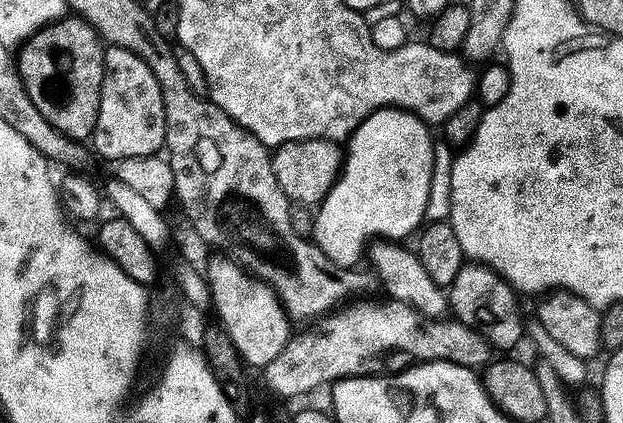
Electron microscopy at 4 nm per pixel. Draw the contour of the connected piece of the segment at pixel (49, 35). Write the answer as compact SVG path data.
M78 18L48 24L33 36L17 56L19 77L29 98L62 136L72 142L90 141L99 121L103 80L107 77L105 41Z

